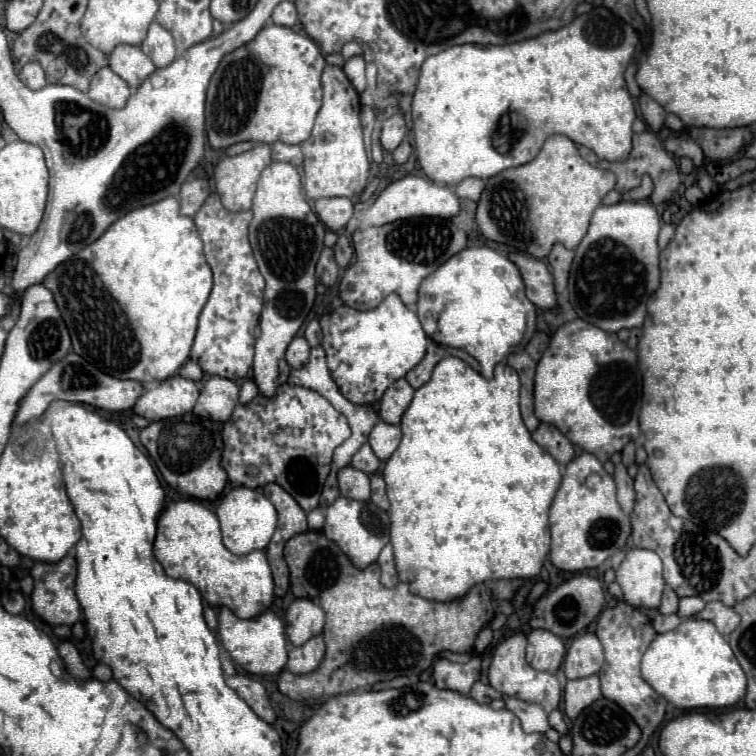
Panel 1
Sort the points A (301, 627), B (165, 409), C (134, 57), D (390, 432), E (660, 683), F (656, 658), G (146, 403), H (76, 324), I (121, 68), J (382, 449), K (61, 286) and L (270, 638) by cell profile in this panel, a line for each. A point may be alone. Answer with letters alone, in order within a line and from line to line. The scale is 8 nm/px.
A
B G
C I
D J
E F
H K
L

